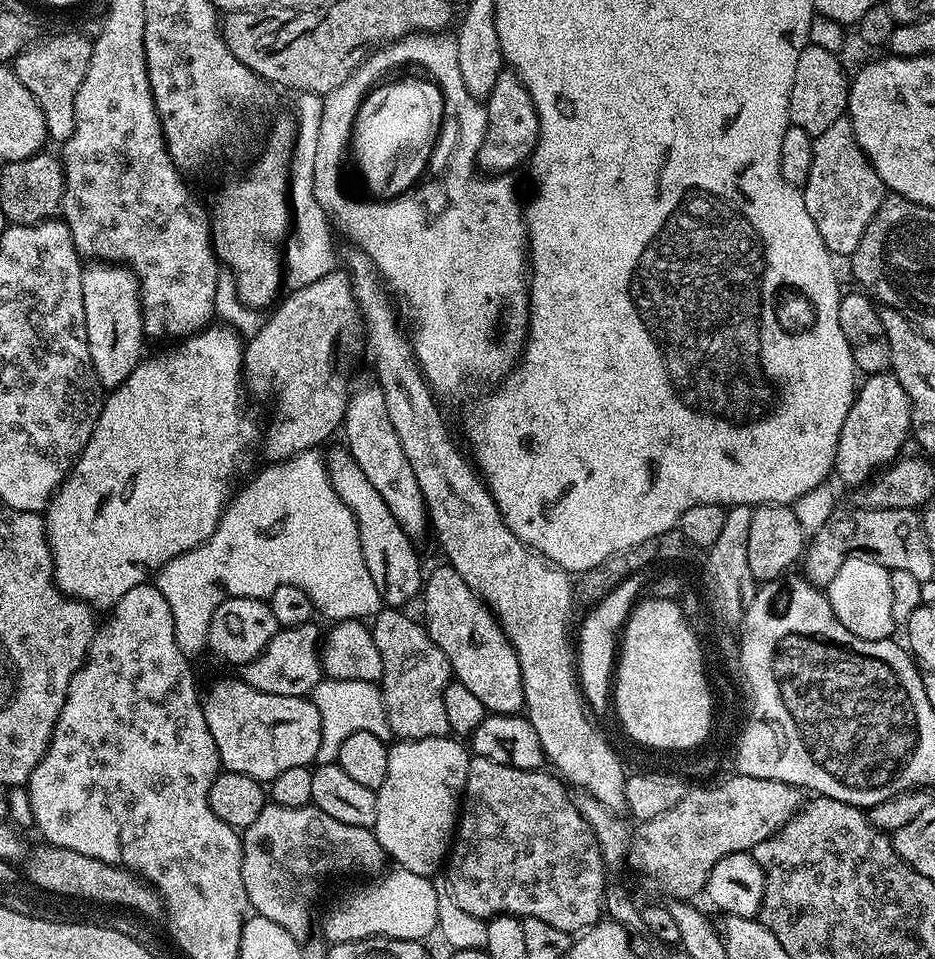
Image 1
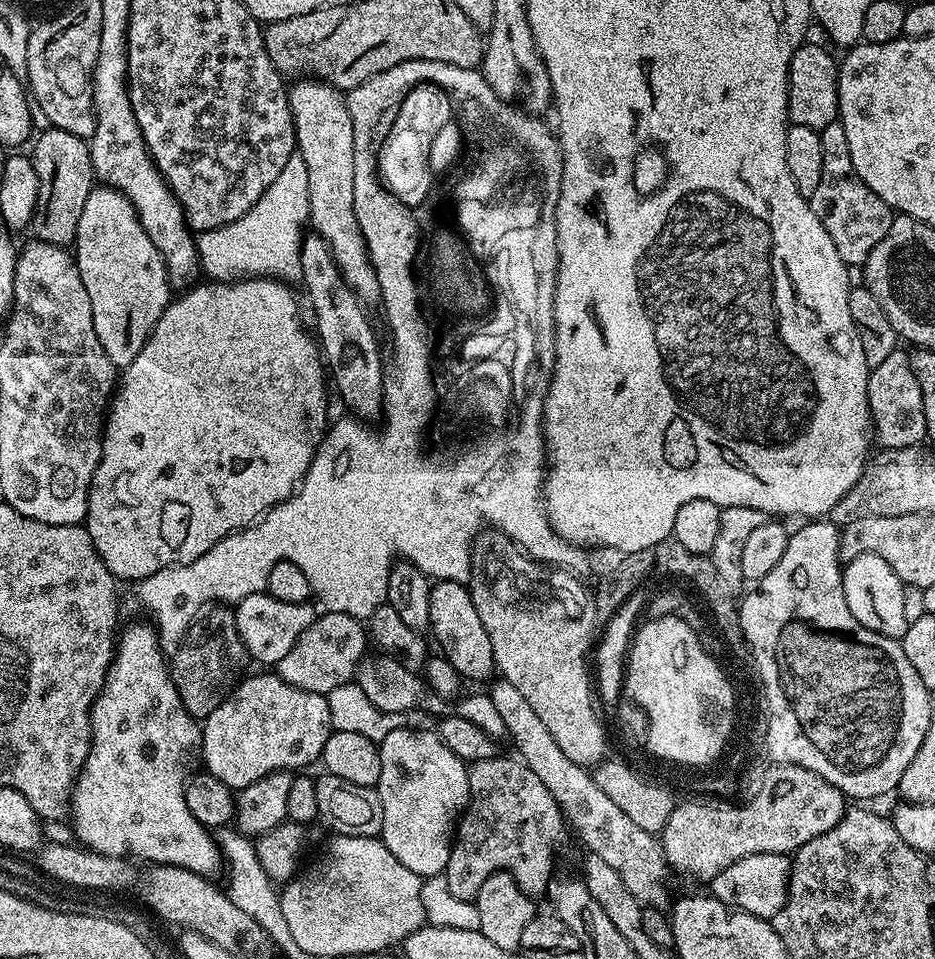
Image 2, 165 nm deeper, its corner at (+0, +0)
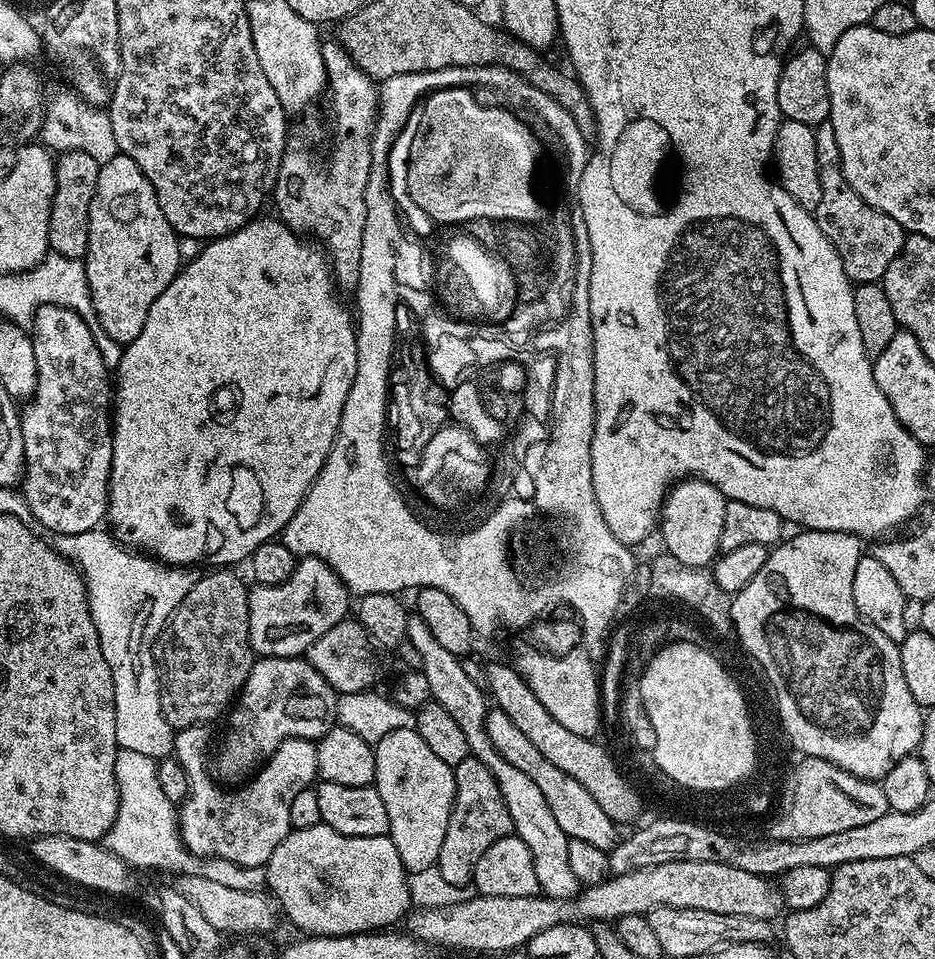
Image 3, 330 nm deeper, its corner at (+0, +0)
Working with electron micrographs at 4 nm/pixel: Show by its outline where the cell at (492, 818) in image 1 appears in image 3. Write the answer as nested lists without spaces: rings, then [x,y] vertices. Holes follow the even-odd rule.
[[[469,755],[454,766],[456,774],[456,800],[452,804],[450,822],[446,826],[446,838],[442,838],[442,850],[436,859],[446,881],[458,885],[467,885],[474,874],[474,866],[478,866],[478,858],[494,846],[503,836],[513,835],[514,829],[510,810],[500,793],[494,774],[490,774],[482,761]]]

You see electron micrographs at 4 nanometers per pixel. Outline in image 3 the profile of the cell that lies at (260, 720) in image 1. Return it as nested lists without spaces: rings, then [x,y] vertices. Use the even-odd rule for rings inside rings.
[[[265,656],[257,659],[253,663],[250,670],[250,678],[246,678],[244,689],[240,691],[238,699],[235,701],[234,707],[231,709],[232,716],[232,732],[228,732],[224,736],[224,749],[220,752],[220,764],[232,776],[240,776],[247,770],[251,764],[259,765],[261,761],[272,755],[276,748],[287,739],[306,739],[313,742],[319,742],[324,735],[336,724],[336,698],[338,693],[330,686],[330,682],[326,682],[326,678],[322,678],[322,674],[318,674],[318,670],[314,670],[314,666],[309,664],[307,659],[298,656]]]

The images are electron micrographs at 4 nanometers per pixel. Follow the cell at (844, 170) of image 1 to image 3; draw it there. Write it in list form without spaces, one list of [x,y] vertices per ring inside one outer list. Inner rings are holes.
[[[830,122],[815,125],[818,142],[818,174],[822,182],[822,198],[814,209],[814,215],[822,234],[838,250],[838,258],[842,258],[844,273],[856,284],[874,284],[883,281],[890,262],[902,250],[904,228],[890,214],[882,214],[874,206],[867,204],[852,189],[850,182],[844,177],[842,158],[838,154],[838,138],[834,138],[834,126]]]

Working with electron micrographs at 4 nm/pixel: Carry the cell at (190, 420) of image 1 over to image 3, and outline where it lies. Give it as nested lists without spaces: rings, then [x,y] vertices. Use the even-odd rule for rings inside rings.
[[[260,219],[249,220],[229,236],[218,236],[207,241],[199,254],[181,267],[170,286],[166,286],[166,290],[154,298],[154,306],[150,306],[150,314],[146,314],[146,326],[142,326],[142,334],[138,334],[134,342],[123,345],[120,366],[114,372],[114,411],[110,416],[112,465],[108,479],[106,520],[112,523],[110,531],[119,543],[168,566],[196,566],[192,564],[200,564],[203,560],[209,560],[212,566],[236,566],[232,564],[239,560],[247,561],[258,550],[258,546],[279,537],[328,461],[342,422],[342,406],[346,406],[346,398],[354,382],[354,316],[351,311],[344,309],[343,302],[336,297],[338,285],[327,255],[319,247],[311,248],[307,244],[309,241],[297,235],[283,220]]]

